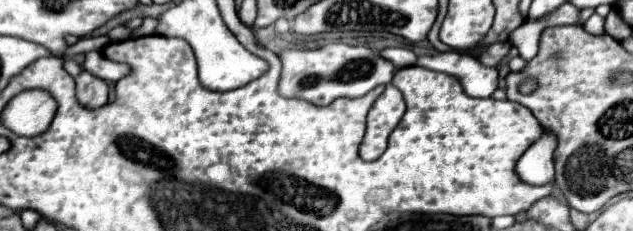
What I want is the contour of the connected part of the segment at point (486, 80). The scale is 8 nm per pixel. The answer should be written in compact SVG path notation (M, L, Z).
M441 52L435 56L417 56L417 66L447 72L457 76L463 84L463 90L473 98L489 98L499 84L497 68L485 68L475 58L457 54L457 52Z

